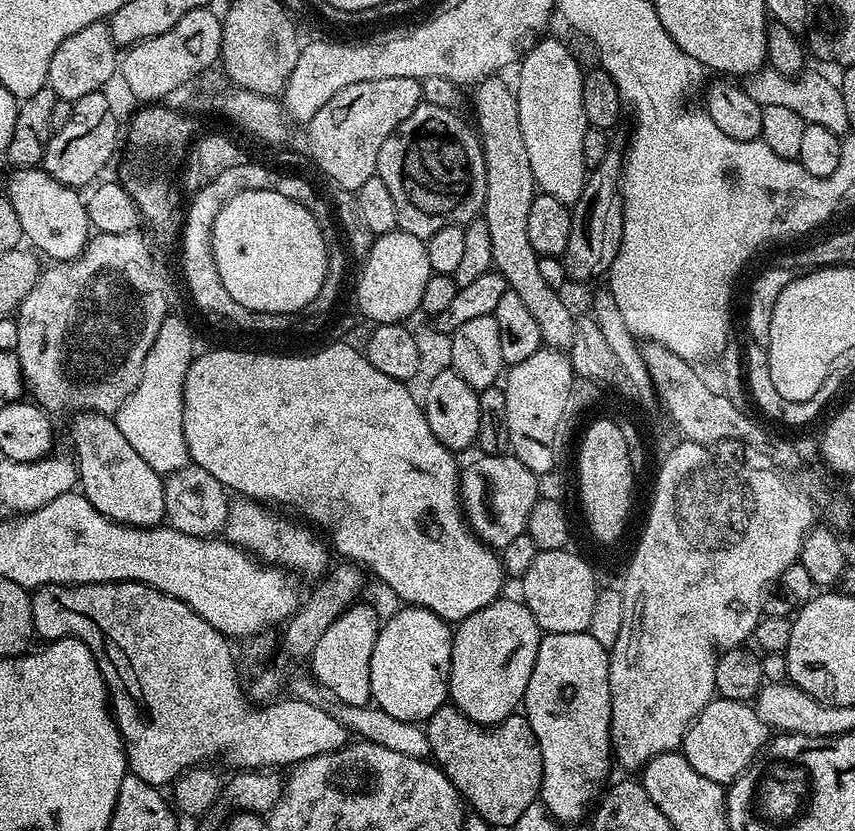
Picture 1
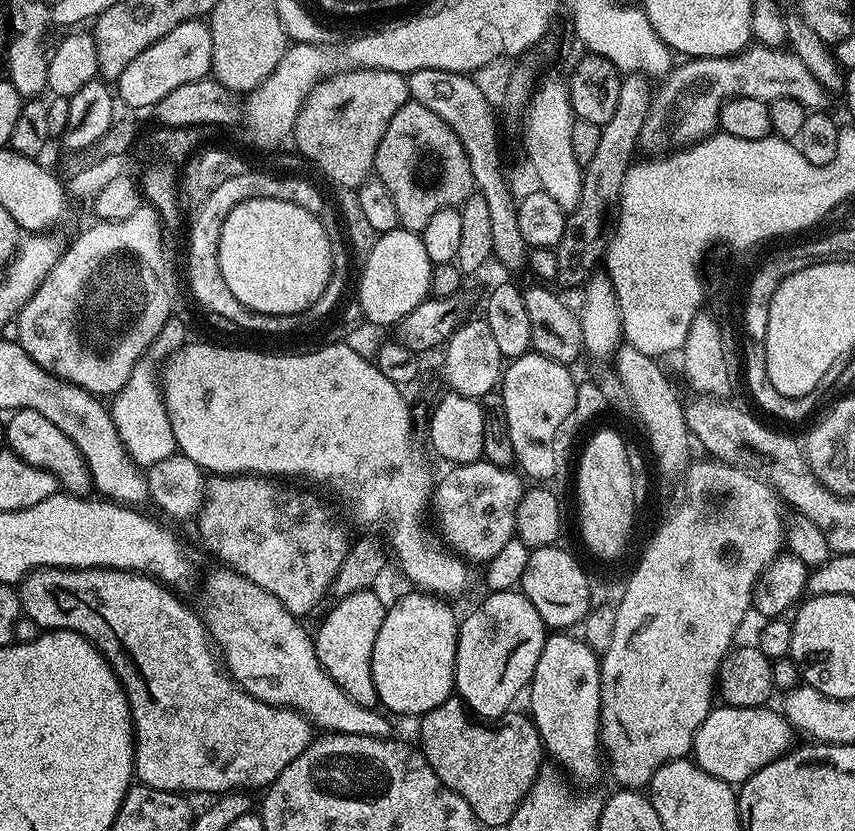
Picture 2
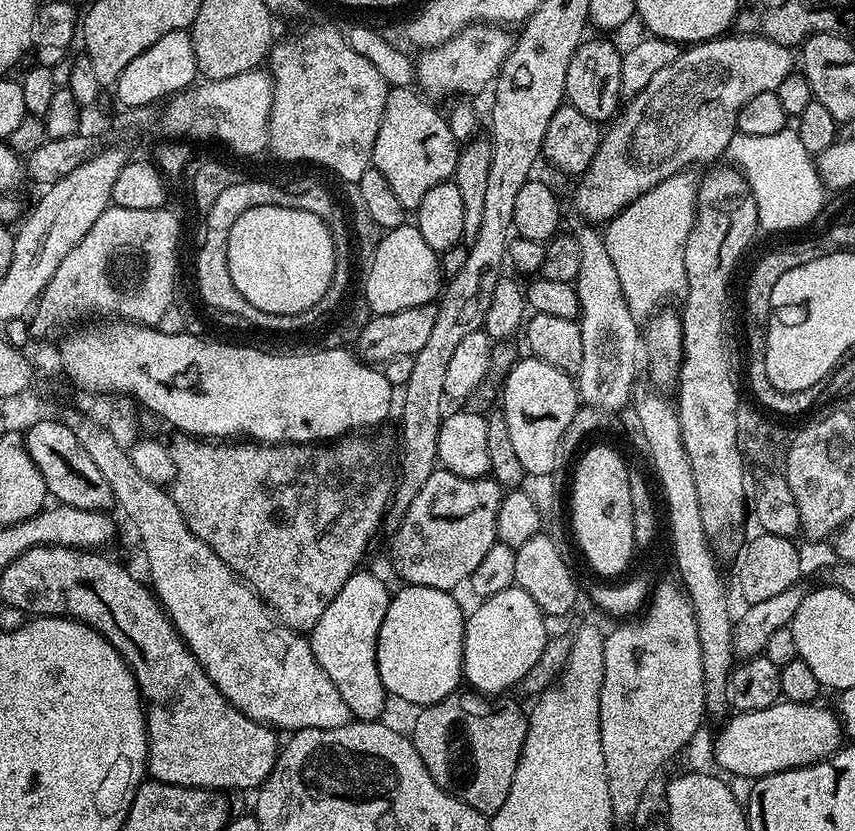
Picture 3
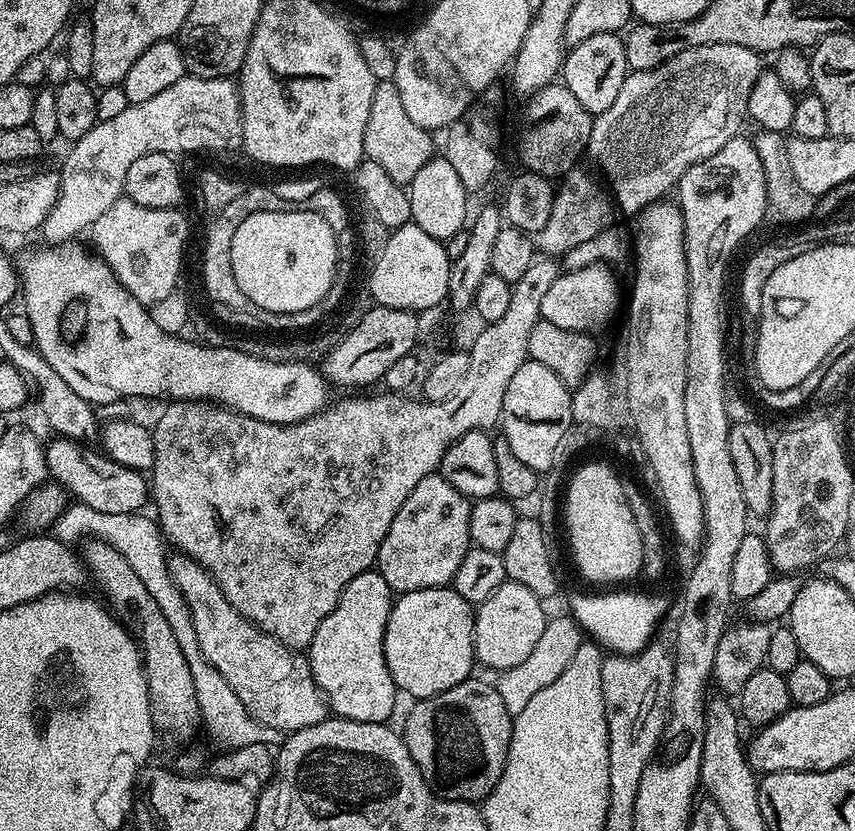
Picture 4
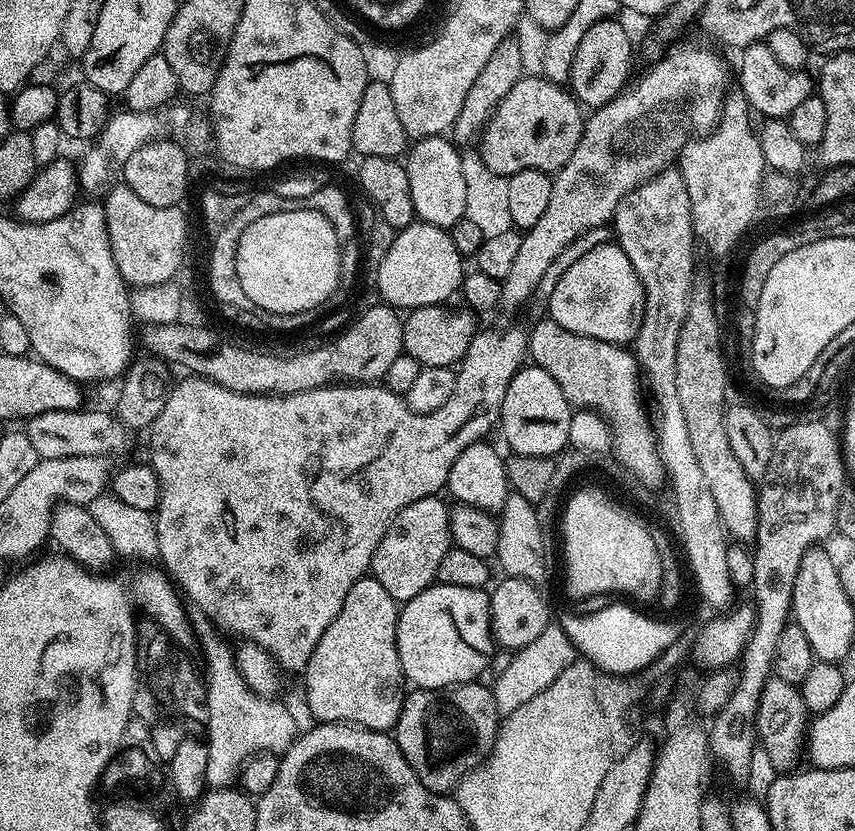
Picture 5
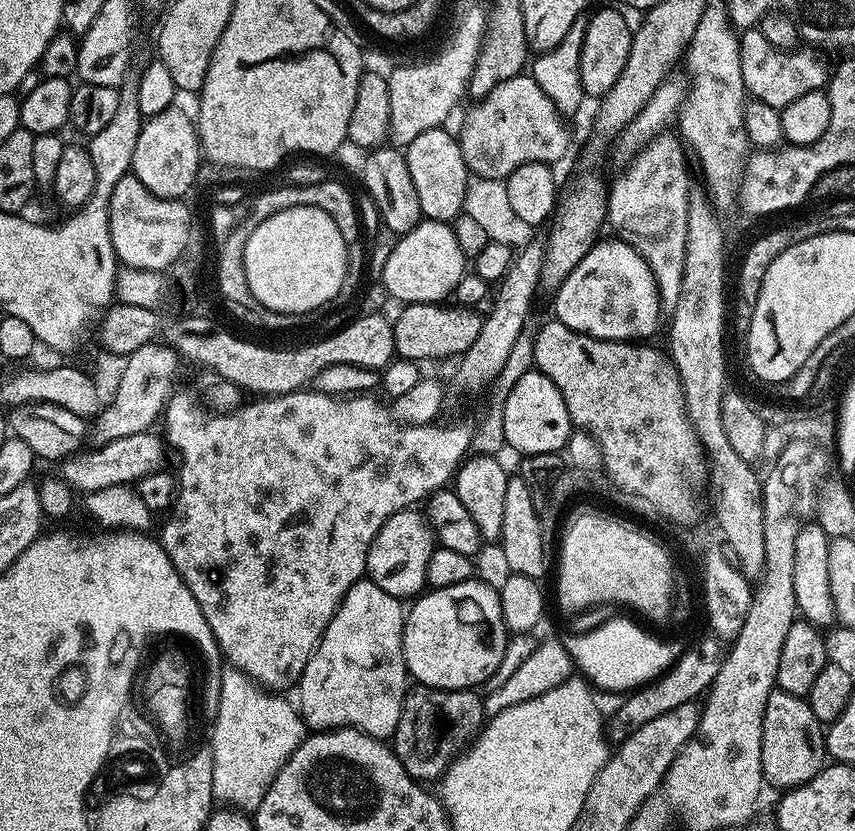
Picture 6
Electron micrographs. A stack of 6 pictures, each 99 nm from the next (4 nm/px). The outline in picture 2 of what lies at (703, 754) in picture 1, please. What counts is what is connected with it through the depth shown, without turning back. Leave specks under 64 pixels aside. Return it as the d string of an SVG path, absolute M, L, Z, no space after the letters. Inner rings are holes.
M727 706L713 707L712 711L702 722L702 726L696 732L696 740L692 744L695 763L700 765L714 778L724 780L726 783L739 786L745 780L749 780L762 766L774 762L778 757L789 751L788 732L790 725L783 711L772 709L772 706L763 708L730 708Z

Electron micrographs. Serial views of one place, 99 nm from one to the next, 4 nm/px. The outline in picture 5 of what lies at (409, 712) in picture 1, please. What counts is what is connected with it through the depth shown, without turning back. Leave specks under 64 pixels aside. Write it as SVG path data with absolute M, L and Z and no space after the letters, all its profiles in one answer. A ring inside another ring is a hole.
M439 582L432 587L422 590L422 594L418 594L414 598L410 598L399 609L396 618L396 649L398 650L398 658L400 659L400 668L404 671L404 679L409 685L416 688L452 688L456 684L471 684L479 681L484 671L488 672L494 655L494 641L492 639L492 615L488 613L488 601L490 599L487 591L479 588L467 588L466 586L446 586Z

